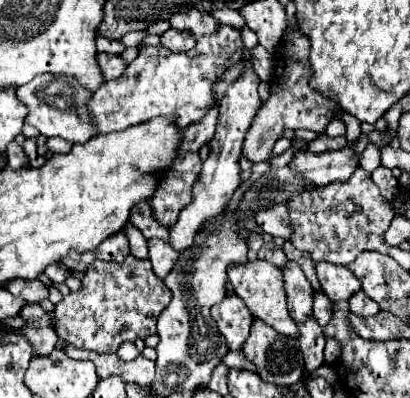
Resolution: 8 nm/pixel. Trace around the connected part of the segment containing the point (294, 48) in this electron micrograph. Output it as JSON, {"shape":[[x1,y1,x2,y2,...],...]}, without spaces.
{"shape":[[295,21,295,27,285,31,285,37,275,51,275,75,271,79,271,97,257,111,253,125,249,127,245,135,243,155,251,163,261,163,261,161,271,159,273,145,277,139,283,137,285,129,311,129,311,131,323,133,327,123,335,115,343,113,341,107,337,107,335,103,329,103,329,99,325,99,321,93,309,87,311,77,313,77,313,69,309,67,309,41,305,39,305,35,301,35,301,29]]}

